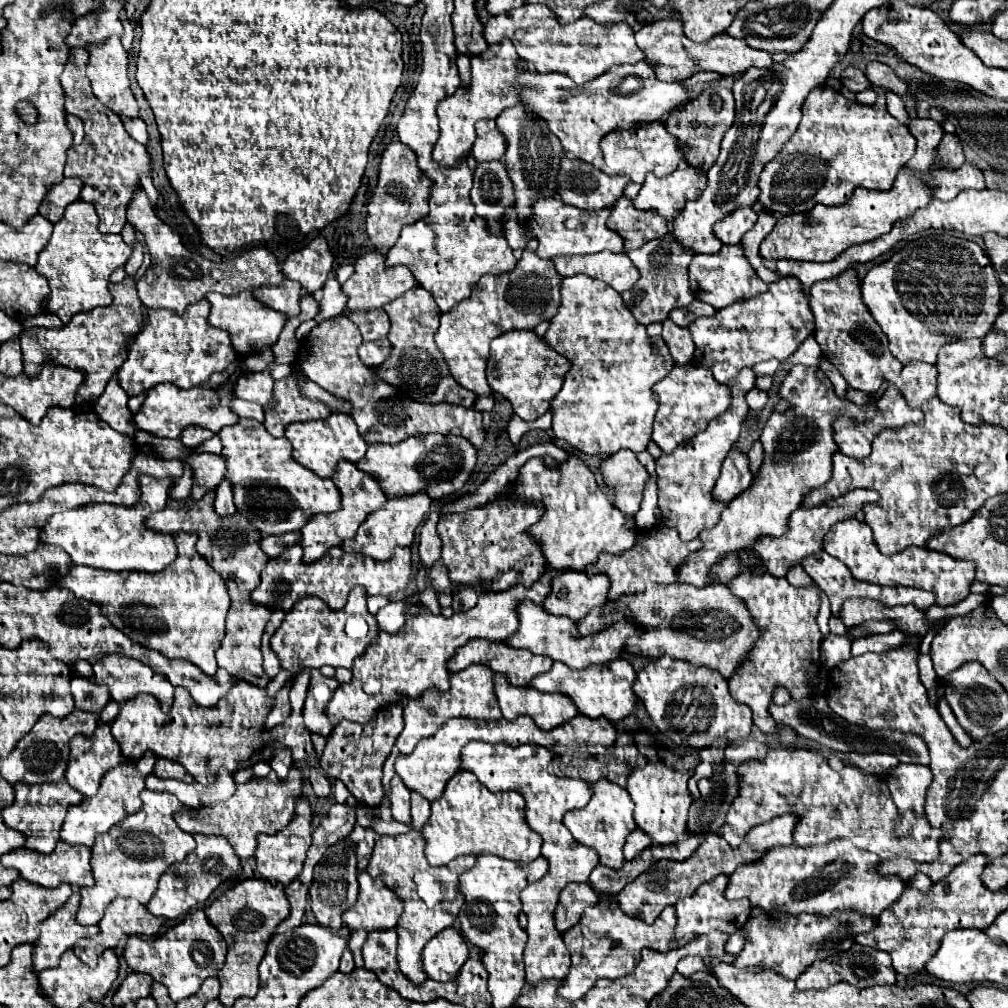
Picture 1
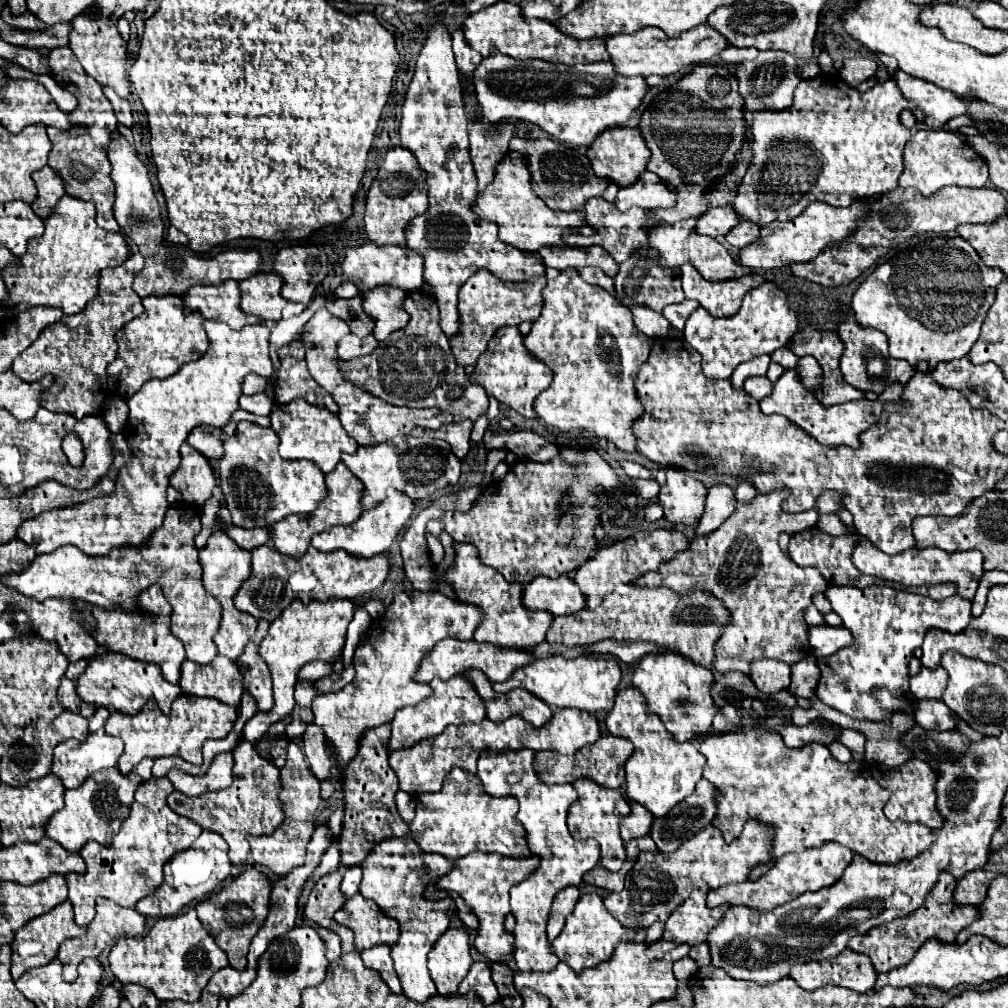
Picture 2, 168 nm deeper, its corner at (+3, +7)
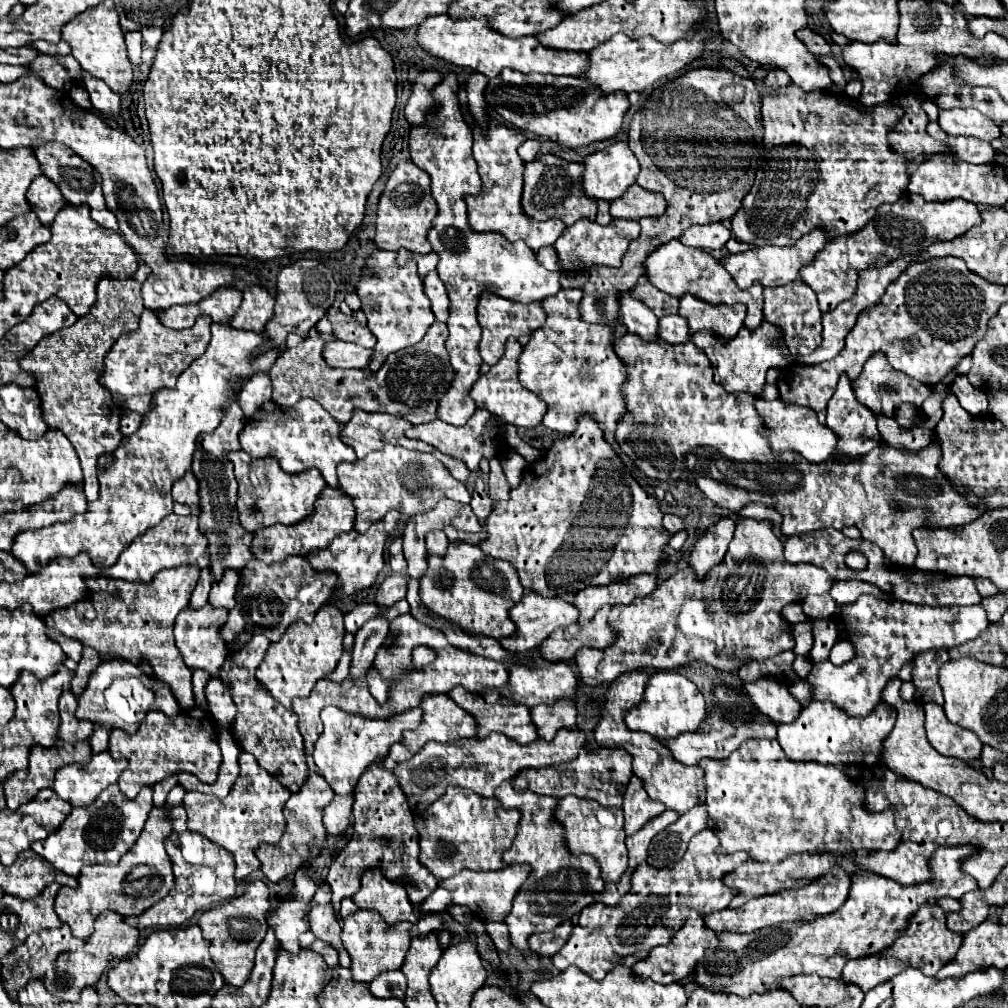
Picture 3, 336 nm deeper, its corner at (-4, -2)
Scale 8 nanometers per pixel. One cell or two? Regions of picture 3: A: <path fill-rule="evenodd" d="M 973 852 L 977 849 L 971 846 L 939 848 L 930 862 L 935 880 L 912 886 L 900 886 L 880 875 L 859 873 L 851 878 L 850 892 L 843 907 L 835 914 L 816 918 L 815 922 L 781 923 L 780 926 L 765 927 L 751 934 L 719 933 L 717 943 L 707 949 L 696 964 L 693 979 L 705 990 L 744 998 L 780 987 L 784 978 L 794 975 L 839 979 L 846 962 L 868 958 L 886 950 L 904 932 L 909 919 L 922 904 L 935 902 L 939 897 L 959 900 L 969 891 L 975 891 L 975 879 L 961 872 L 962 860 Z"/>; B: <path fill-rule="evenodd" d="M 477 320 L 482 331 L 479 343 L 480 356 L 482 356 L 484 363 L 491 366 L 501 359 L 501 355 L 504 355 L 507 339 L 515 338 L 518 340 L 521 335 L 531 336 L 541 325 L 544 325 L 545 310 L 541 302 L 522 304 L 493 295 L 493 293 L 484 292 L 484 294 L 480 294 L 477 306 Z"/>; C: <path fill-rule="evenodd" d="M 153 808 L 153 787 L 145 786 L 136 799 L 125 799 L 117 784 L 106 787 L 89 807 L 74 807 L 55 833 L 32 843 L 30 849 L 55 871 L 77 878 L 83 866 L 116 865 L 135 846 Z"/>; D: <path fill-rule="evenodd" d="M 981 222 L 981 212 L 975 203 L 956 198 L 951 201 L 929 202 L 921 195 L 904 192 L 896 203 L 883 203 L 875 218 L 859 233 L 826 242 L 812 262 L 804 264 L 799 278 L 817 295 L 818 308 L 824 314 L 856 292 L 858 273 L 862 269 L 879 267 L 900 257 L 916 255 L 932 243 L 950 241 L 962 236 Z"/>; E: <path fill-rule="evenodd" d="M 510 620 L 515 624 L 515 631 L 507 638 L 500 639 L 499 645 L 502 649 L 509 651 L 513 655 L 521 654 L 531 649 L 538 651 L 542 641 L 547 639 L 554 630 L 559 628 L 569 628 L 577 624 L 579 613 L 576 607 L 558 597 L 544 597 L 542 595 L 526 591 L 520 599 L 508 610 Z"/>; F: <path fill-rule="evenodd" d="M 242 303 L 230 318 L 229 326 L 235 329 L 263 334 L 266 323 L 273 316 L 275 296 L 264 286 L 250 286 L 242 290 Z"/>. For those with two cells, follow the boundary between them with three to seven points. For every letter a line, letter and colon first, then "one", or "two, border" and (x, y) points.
A: one
B: one
C: one
D: one
E: one
F: one

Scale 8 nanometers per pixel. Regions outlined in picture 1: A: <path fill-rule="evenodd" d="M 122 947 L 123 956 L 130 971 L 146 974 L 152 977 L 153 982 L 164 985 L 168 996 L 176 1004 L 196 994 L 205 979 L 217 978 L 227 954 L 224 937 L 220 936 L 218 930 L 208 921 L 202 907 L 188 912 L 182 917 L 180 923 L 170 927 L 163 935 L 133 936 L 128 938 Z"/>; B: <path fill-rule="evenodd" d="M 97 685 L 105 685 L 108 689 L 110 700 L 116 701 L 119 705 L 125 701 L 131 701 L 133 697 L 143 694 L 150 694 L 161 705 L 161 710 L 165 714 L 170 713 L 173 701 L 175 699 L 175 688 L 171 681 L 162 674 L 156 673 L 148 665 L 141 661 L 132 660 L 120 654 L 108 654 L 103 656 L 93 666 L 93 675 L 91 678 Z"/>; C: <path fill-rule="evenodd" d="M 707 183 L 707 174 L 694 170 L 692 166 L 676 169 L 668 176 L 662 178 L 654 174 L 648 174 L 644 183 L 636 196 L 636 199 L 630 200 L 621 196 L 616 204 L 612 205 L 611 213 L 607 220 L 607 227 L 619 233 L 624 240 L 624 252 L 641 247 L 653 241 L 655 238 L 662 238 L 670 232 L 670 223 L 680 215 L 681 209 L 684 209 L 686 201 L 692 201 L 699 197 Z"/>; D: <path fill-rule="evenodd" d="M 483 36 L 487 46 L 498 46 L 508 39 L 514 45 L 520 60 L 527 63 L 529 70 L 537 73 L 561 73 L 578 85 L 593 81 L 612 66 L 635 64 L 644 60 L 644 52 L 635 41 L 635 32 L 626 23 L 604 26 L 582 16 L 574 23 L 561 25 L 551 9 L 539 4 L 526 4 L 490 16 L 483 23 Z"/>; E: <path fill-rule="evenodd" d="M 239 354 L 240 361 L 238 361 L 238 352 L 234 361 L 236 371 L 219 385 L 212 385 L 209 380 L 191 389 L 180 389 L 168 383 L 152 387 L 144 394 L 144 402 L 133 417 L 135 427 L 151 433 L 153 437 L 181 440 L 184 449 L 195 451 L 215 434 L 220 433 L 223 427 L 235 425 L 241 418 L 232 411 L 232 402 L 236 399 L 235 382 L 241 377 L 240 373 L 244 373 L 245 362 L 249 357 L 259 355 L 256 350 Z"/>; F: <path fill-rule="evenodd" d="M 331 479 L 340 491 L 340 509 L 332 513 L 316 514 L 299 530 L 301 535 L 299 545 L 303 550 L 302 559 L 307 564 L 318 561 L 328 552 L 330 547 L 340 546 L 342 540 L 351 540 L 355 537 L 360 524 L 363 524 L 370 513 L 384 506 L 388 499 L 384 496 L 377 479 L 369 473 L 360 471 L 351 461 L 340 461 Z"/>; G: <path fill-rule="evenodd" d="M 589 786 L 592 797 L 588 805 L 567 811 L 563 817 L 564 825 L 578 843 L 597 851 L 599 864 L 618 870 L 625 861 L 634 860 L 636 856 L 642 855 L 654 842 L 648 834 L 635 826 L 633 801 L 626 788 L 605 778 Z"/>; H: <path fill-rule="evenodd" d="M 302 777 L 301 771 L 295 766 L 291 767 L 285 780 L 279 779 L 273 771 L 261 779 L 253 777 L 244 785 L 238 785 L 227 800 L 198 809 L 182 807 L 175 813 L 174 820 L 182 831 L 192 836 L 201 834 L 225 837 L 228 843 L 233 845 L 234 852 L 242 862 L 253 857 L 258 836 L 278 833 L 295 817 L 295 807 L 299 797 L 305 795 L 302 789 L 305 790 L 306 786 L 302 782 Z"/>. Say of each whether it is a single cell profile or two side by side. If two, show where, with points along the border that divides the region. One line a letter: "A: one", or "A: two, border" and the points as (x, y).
A: one
B: one
C: two, border (632, 200), (631, 202), (636, 208), (658, 212), (670, 222)
D: one
E: two, border (215, 433), (199, 425), (189, 425), (181, 433), (181, 439)
F: one
G: two, border (635, 826), (624, 841), (622, 853), (625, 860)
H: one

